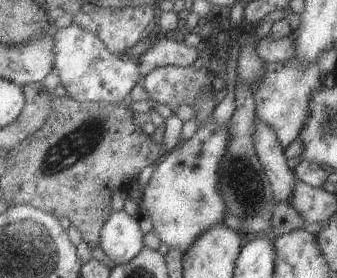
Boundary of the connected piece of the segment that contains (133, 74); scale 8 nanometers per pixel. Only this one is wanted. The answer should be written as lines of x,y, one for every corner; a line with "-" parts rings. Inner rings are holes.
74,21
67,27
58,28
52,38
55,52
55,74
60,79
59,83
65,88
69,97
80,102
104,101
104,103
107,104
114,104
119,103
121,100
127,100
129,90
139,81
138,59
126,59
120,57
120,55
112,54
95,34
81,30

